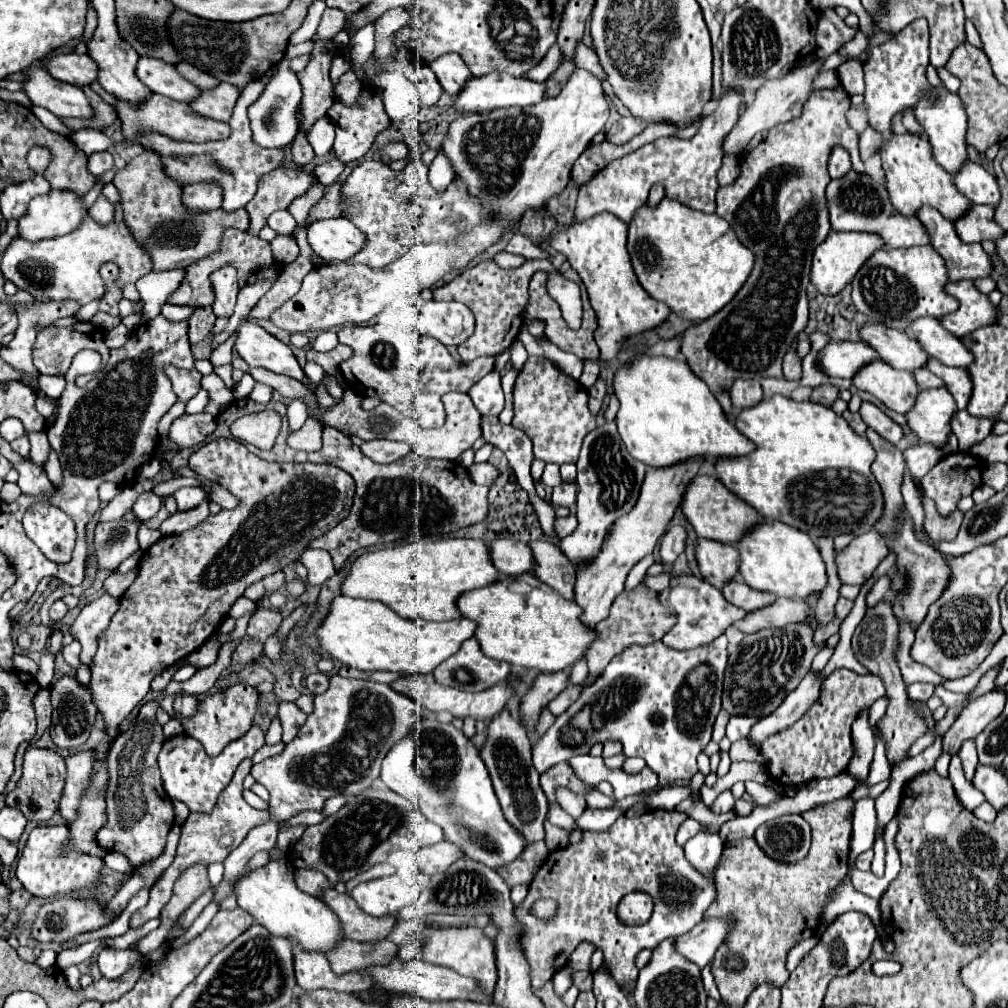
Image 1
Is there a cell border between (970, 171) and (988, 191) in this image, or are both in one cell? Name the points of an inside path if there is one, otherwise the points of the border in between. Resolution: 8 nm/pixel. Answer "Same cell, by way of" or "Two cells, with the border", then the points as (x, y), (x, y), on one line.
Same cell, by way of (990, 186)

